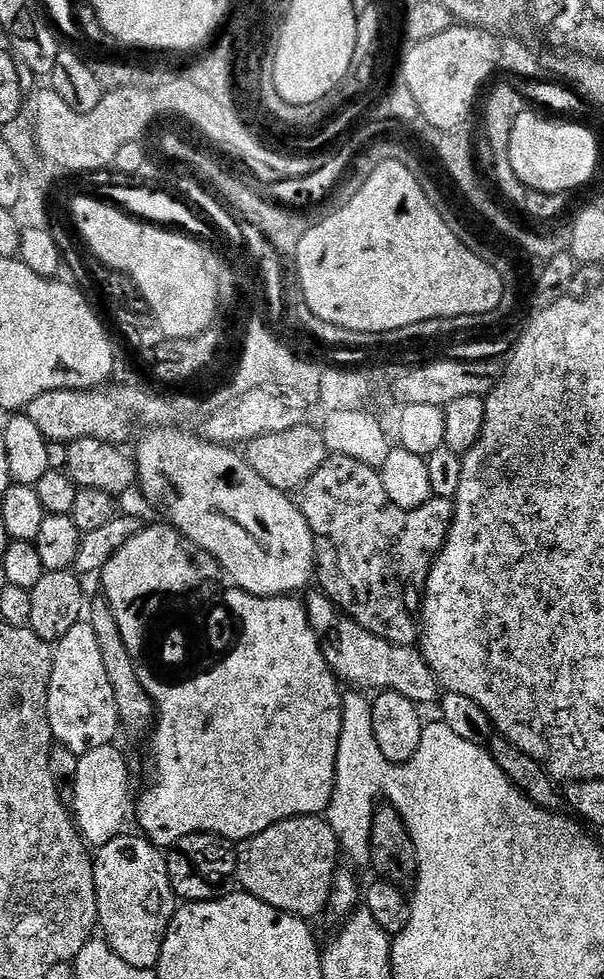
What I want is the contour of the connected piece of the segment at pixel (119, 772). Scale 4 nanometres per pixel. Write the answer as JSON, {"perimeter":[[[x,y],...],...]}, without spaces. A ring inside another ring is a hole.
{"perimeter":[[[107,744],[81,756],[78,774],[72,777],[70,791],[70,812],[75,827],[89,845],[99,846],[125,835],[127,828],[124,827],[133,823],[134,792],[132,796],[132,784],[128,781],[128,760],[116,746]]]}

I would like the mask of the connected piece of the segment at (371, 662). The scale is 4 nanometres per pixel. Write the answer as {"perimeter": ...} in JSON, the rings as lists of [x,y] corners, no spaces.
{"perimeter":[[[319,590],[312,591],[307,593],[309,596],[308,600],[306,599],[308,621],[337,681],[345,685],[348,683],[348,686],[356,690],[373,688],[373,693],[376,694],[397,692],[402,694],[402,698],[410,698],[410,702],[417,706],[432,704],[442,695],[440,682],[436,679],[434,670],[430,670],[419,647],[398,646],[378,638],[378,634],[370,634],[370,630],[358,626],[358,622],[354,622],[345,612],[340,611],[329,596]]]}

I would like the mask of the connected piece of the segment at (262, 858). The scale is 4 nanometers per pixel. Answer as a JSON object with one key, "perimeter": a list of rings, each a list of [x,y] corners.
{"perimeter":[[[323,815],[295,816],[270,826],[270,830],[262,830],[262,834],[243,841],[236,848],[236,879],[239,887],[254,898],[274,906],[279,912],[311,921],[312,916],[328,908],[332,880],[338,871],[336,859],[341,859],[341,856],[340,843],[337,842],[334,830],[328,825]]]}

